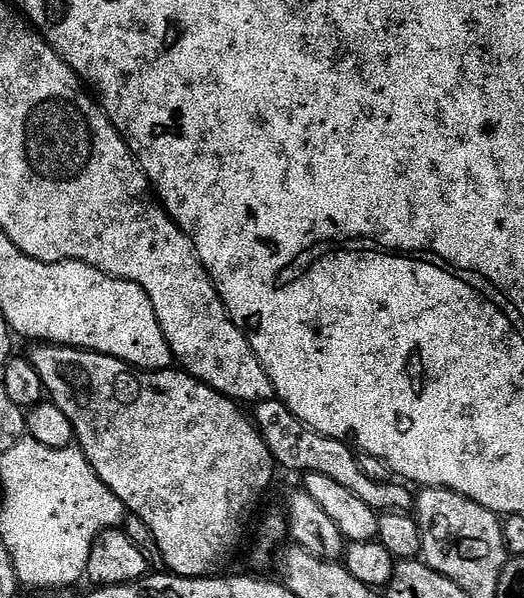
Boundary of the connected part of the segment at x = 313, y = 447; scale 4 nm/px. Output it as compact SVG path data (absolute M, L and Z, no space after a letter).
M277 397L257 404L256 411L258 430L262 432L264 441L279 468L287 467L290 471L302 471L301 473L306 475L332 477L332 481L337 481L339 485L344 485L344 489L356 493L356 497L360 497L364 505L379 513L410 513L415 510L415 492L410 492L413 490L405 482L372 481L372 477L368 477L364 469L360 469L358 455L343 440L311 431L305 423L291 415L290 410Z

